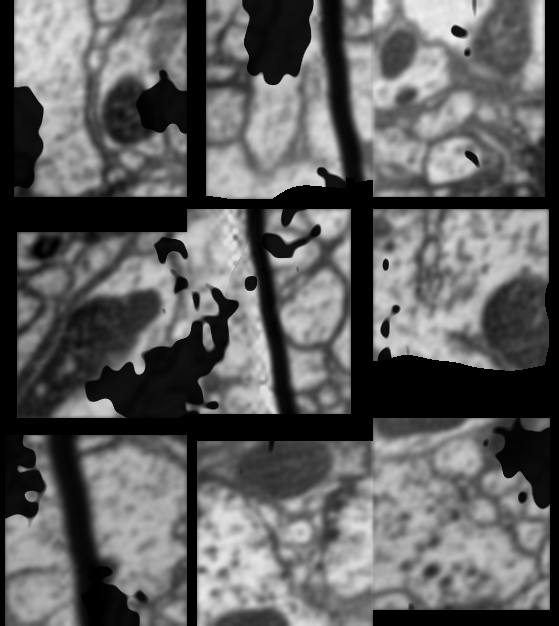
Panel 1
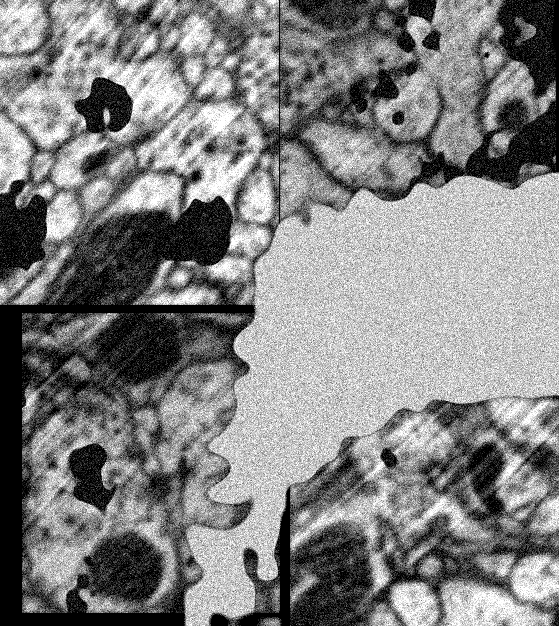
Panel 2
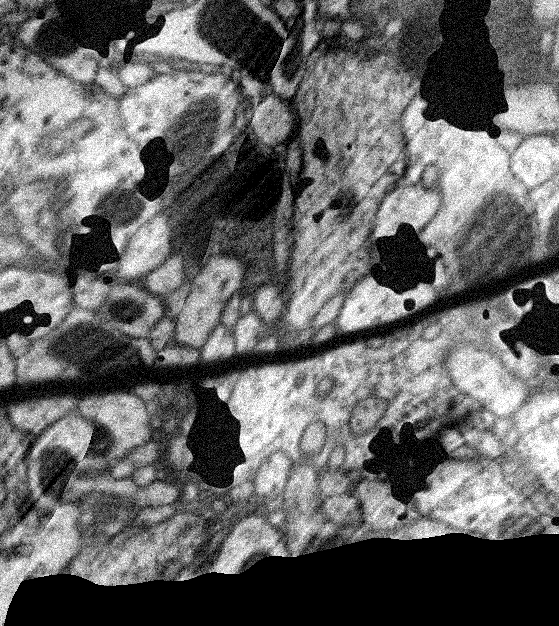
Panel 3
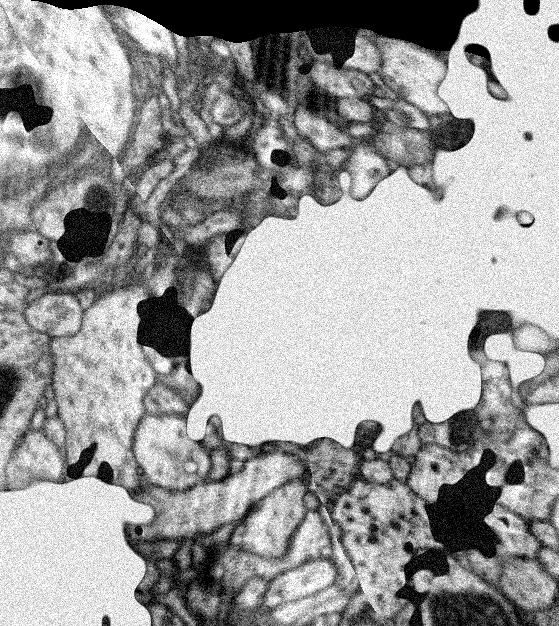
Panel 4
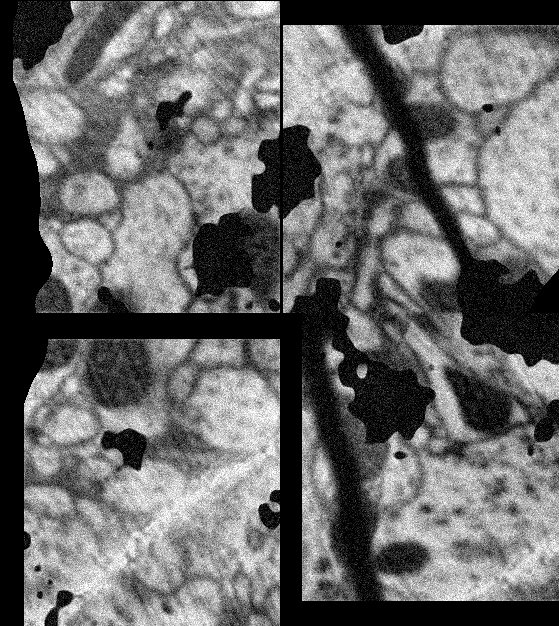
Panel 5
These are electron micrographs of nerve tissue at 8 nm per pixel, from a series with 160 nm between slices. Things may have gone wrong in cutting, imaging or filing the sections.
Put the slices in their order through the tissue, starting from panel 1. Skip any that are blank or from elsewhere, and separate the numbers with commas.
1, 2, 4, 5, 3

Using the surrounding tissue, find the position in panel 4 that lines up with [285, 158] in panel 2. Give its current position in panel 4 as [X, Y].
[294, 502]

